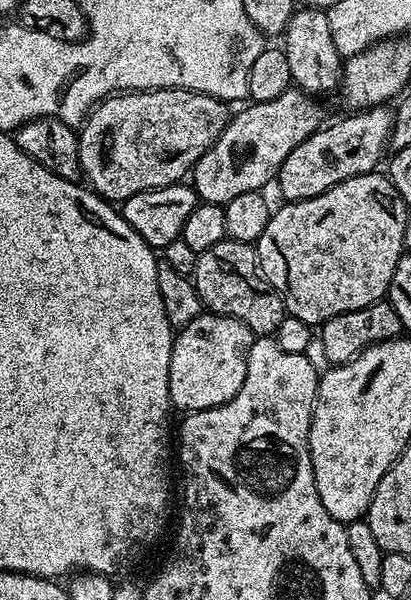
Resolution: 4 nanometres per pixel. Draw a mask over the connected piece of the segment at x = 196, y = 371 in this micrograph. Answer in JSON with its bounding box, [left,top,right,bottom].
[169,312,254,412]

